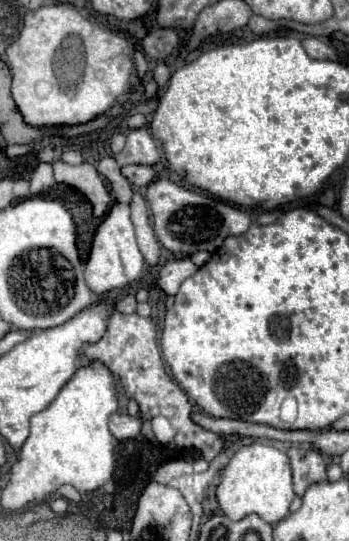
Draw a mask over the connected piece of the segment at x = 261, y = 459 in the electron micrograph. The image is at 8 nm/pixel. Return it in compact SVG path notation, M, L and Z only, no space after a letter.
M259 442L241 446L231 456L227 466L221 468L221 482L217 484L215 494L221 510L231 520L241 520L247 514L259 514L265 522L277 524L289 514L289 506L295 498L289 456L277 450L275 446L267 446Z

